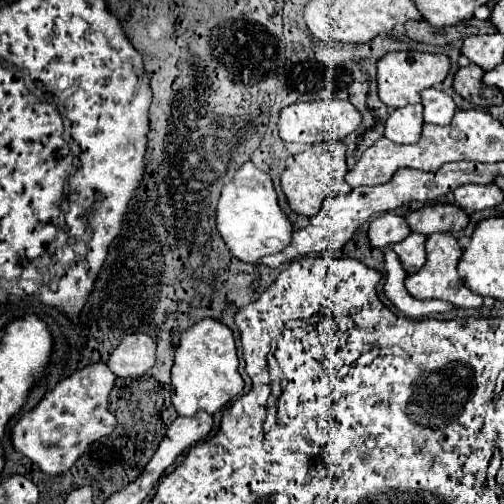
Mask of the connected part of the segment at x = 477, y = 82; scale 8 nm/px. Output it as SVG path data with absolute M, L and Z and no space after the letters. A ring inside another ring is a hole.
M467 65L467 67L461 67L457 73L455 73L455 79L453 79L453 89L463 97L467 99L469 103L477 101L479 99L479 89L483 87L481 79L483 79L485 71L477 65Z

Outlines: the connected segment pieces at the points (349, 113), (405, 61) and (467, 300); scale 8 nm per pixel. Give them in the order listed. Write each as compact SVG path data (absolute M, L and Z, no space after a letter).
M321 99L309 103L293 103L281 111L279 117L279 137L287 143L321 143L321 141L335 141L343 139L353 133L363 121L361 111L343 99Z
M397 51L387 53L377 63L377 87L379 99L387 107L405 107L411 103L421 103L421 91L429 87L439 87L451 71L451 61L441 53L419 53L419 51Z
M433 233L427 237L427 263L421 271L415 275L409 275L405 281L407 291L417 299L441 299L451 303L455 309L479 309L483 307L483 297L469 291L459 275L457 275L457 263L461 261L463 247L451 233Z

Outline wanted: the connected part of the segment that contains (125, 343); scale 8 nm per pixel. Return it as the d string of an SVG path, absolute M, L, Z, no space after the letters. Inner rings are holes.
M139 331L125 335L123 341L117 345L117 349L111 353L107 367L117 377L131 377L131 375L143 375L147 369L155 365L155 353L157 353L157 339L151 333Z

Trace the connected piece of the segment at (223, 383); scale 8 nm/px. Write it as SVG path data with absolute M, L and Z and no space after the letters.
M203 319L181 335L171 369L171 403L179 415L193 417L197 411L215 415L231 399L241 395L243 387L235 339L227 325L215 319Z

